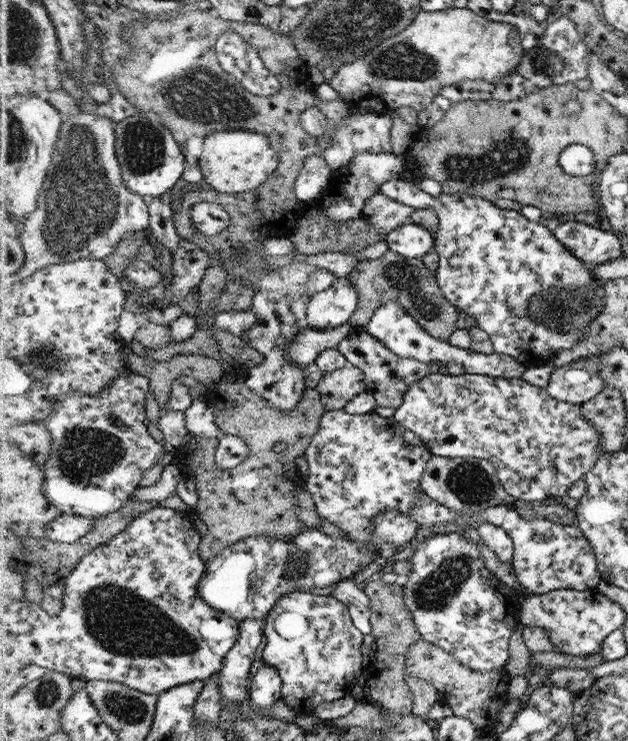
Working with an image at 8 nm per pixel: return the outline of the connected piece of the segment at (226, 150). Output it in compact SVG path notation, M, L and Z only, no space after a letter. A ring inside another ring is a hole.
M251 131L216 132L205 140L204 153L200 157L205 180L220 192L246 193L255 190L269 179L279 164L279 153L272 148L272 142L261 133Z

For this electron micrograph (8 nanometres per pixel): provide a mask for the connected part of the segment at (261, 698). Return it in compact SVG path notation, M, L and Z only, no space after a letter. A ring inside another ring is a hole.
M265 664L254 674L253 687L250 688L251 705L271 710L274 703L281 698L281 689L280 674L275 668Z

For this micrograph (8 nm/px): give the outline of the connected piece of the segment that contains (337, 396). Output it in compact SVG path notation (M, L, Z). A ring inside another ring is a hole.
M347 364L332 372L327 372L317 384L325 410L343 409L357 394L367 390L365 373L357 365Z

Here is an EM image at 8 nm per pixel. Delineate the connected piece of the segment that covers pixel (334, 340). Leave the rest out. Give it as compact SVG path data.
M350 322L336 328L301 328L286 347L287 359L308 371L314 366L318 355L329 349L338 348L341 340L353 330Z

